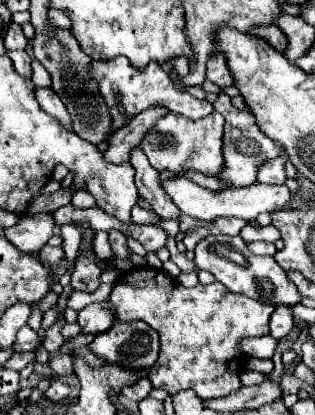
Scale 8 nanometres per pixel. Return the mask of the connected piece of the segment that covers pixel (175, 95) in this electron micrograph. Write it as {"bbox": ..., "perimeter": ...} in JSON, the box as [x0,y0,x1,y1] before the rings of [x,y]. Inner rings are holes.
{"bbox":[91,56,215,130],"perimeter":[[[117,56],[109,62],[93,62],[91,72],[93,72],[93,78],[99,82],[99,92],[105,96],[105,102],[109,102],[109,108],[113,112],[113,128],[115,130],[121,128],[123,124],[127,124],[125,116],[133,118],[133,114],[141,112],[143,108],[149,108],[149,104],[167,104],[167,108],[171,112],[183,114],[185,118],[193,118],[193,120],[205,116],[205,114],[211,114],[215,110],[213,104],[209,104],[207,100],[197,100],[189,92],[179,90],[171,82],[165,68],[157,62],[151,62],[145,72],[137,72],[137,68],[133,68],[131,62],[125,60],[125,56]],[[119,104],[123,104],[125,114],[119,112]]]}

